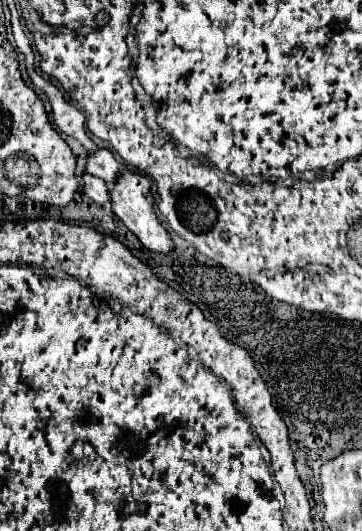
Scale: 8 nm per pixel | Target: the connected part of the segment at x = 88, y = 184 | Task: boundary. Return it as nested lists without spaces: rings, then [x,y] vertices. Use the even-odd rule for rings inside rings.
[[[89,173],[83,175],[83,191],[85,191],[85,195],[89,195],[97,205],[107,205],[107,203],[111,203],[109,187],[105,185],[105,181],[99,181],[97,177],[91,177]]]

